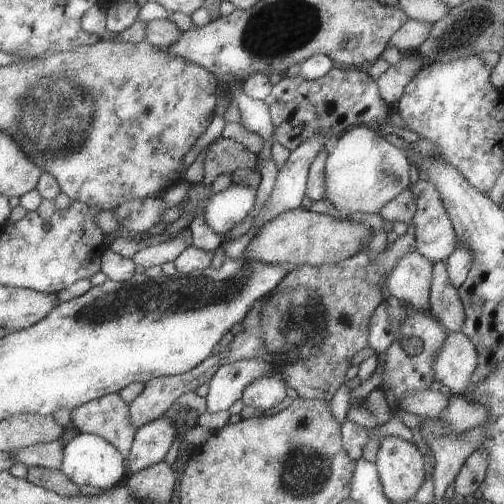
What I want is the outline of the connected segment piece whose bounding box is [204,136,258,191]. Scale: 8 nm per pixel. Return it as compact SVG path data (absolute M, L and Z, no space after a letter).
M224 136L216 138L208 146L204 158L204 187L210 190L213 180L222 173L238 170L238 168L256 169L257 155L250 152L244 144Z

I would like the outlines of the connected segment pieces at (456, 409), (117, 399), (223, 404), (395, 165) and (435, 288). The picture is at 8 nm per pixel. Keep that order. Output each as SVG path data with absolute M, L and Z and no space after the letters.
M453 394L441 416L451 424L455 433L460 434L472 427L484 426L489 419L489 410L482 403L470 403L462 395Z
M119 393L104 395L72 411L72 422L78 425L82 433L92 433L109 440L125 456L126 461L137 430L130 417L129 404L124 402Z
M262 359L237 360L221 366L208 383L207 410L212 414L228 410L241 398L246 385L264 375L277 376L277 371Z
M360 124L344 131L333 141L325 162L325 198L344 216L350 213L378 213L388 201L411 186L410 164L407 154L388 142L380 130Z
M446 261L433 264L429 305L431 314L442 324L442 328L450 332L461 331L465 312L458 289L451 283Z

